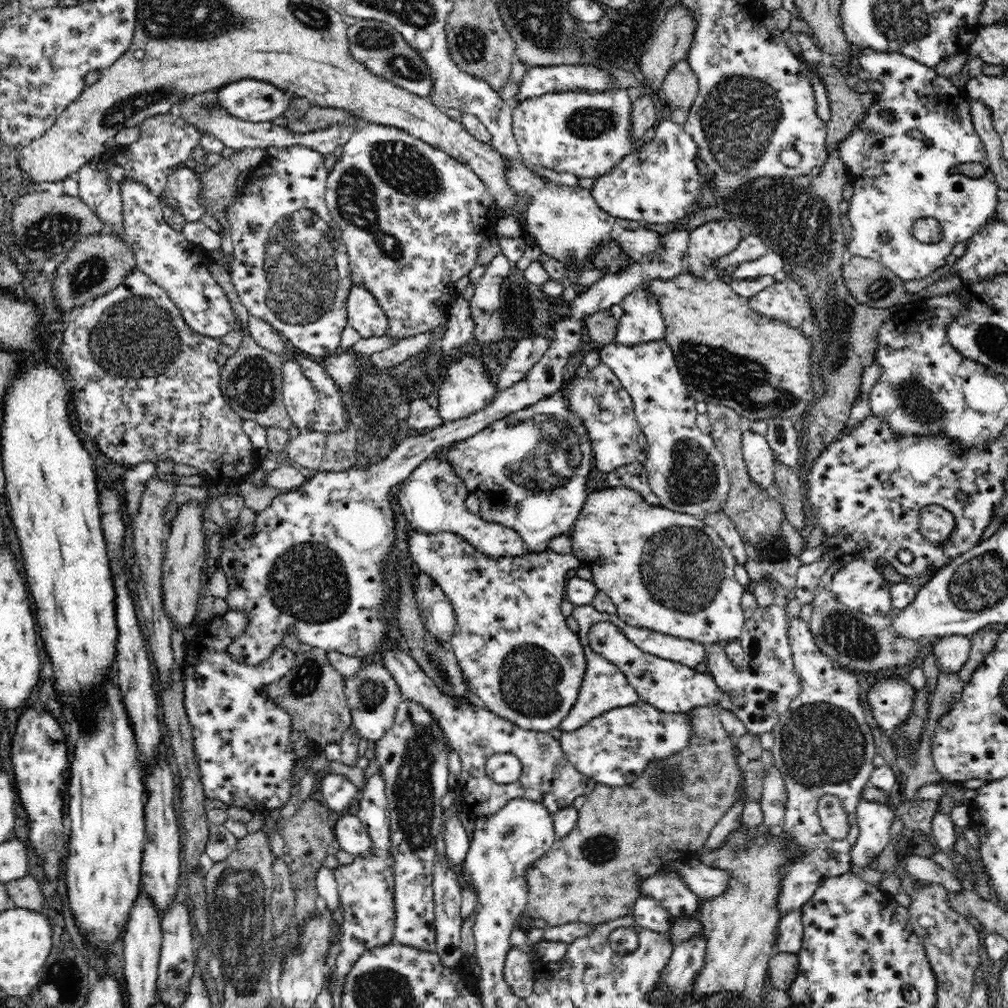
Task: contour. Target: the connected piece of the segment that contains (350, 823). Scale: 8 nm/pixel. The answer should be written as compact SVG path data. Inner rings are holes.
M342 813L333 826L335 838L340 843L341 850L354 857L368 854L372 850L372 840L369 839L368 831L364 830L364 825L357 815Z

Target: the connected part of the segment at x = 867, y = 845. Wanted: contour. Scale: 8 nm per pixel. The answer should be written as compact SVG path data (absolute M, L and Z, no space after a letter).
M860 801L856 808L860 835L851 849L851 866L869 868L890 841L890 825L897 815L896 809L889 803Z

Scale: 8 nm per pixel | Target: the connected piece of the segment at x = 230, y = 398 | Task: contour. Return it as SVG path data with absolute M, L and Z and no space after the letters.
M245 329L244 340L233 356L228 357L220 370L220 384L223 397L243 420L254 420L265 428L274 426L293 431L293 422L283 403L283 365L296 357L292 350L274 354L256 344L251 334Z

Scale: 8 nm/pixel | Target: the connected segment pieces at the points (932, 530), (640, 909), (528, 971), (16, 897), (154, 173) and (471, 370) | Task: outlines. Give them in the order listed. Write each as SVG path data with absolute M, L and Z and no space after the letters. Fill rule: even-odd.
M932 504L920 509L920 534L932 546L942 546L955 530L955 516L941 505Z
M641 894L633 904L632 912L639 927L657 932L668 931L675 919L652 895Z
M511 947L505 958L503 975L516 996L525 999L533 992L534 968L527 947Z
M29 873L18 880L6 883L12 906L32 911L42 911L42 888L34 875Z
M176 111L150 116L142 120L142 124L138 124L138 127L140 127L140 136L136 141L126 145L126 148L118 146L122 147L120 150L122 156L104 158L106 160L104 172L114 183L122 185L124 179L134 179L148 187L152 195L162 198L168 192L166 189L168 176L192 157L194 148L200 146L202 132L187 123Z
M462 356L450 364L440 364L444 368L444 382L439 386L437 414L444 422L454 422L462 418L468 418L472 414L484 410L496 396L498 391L495 382L490 382L490 376L486 378L482 362L476 356Z

